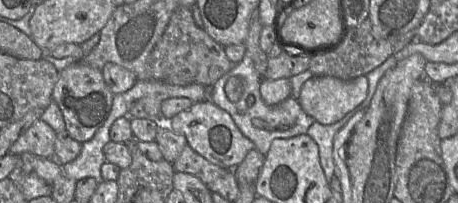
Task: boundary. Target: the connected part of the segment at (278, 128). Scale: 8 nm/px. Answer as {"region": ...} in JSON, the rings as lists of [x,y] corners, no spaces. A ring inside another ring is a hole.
{"region":[[[246,52],[241,62],[236,64],[231,71],[209,87],[209,99],[232,116],[240,131],[254,143],[256,150],[266,154],[274,139],[291,138],[297,135],[307,134],[309,127],[316,120],[307,114],[301,107],[299,101],[292,96],[276,105],[267,105],[260,94],[262,80],[262,76],[255,69],[253,59]],[[233,76],[238,77],[243,85],[242,96],[235,102],[227,98],[224,90],[226,82]]]}

